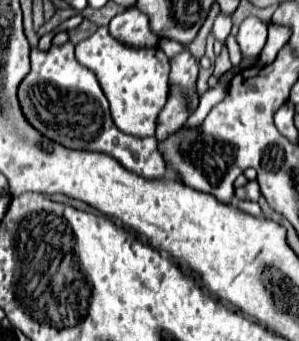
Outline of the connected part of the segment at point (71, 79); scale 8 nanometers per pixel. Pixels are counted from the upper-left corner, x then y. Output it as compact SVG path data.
M65 43L61 47L51 47L47 53L33 49L31 51L31 71L19 83L17 99L23 111L23 117L33 125L41 135L51 141L81 151L101 151L115 157L129 171L145 179L163 179L165 177L165 159L157 149L155 137L129 137L115 129L109 103L103 97L103 89L97 77L79 65L73 55L73 45Z

